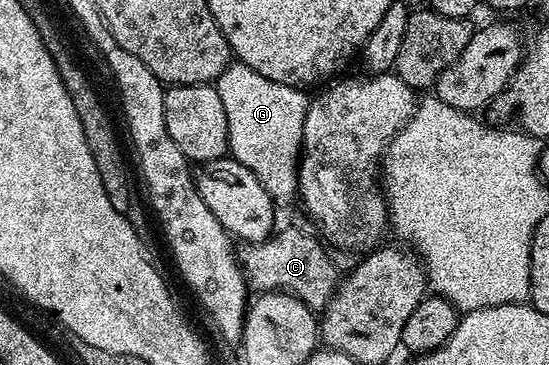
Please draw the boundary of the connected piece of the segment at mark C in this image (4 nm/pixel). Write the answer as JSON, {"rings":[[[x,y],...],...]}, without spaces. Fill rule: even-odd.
{"rings":[[[282,228],[260,244],[245,243],[239,249],[238,259],[244,279],[249,289],[257,293],[286,292],[310,309],[323,310],[336,293],[338,283],[336,264],[328,257],[329,249],[300,228]]]}

